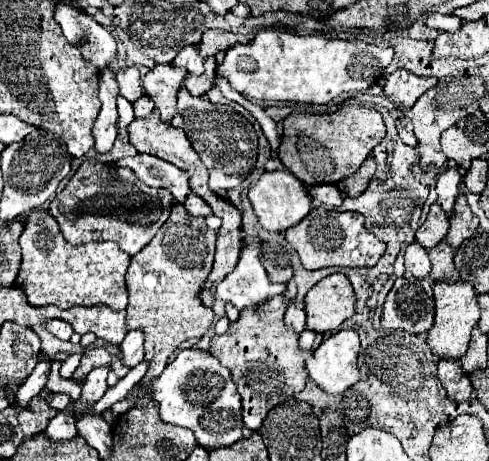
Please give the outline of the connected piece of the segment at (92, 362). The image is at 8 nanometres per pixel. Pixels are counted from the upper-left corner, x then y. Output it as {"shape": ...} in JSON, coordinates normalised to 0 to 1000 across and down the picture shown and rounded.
{"shape":[[[188,753],[184,761],[176,761],[168,770],[164,796],[155,800],[147,822],[160,826],[160,822],[176,818],[188,800],[196,800],[196,796],[225,796],[225,787],[229,787],[229,774],[225,774],[225,761],[217,753]]]}

